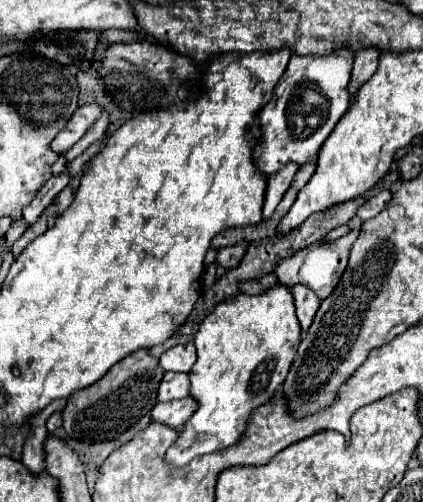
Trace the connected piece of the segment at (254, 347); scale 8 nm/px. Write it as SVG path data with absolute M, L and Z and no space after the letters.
M274 286L270 292L262 292L256 296L236 294L230 300L220 302L212 314L204 318L198 332L194 334L194 346L198 352L198 360L190 370L190 394L198 400L198 410L184 425L174 446L168 448L166 460L174 466L186 466L192 458L216 452L220 448L232 446L244 432L250 412L268 402L282 386L292 360L296 356L296 348L300 344L300 322L296 318L294 298L288 286Z

